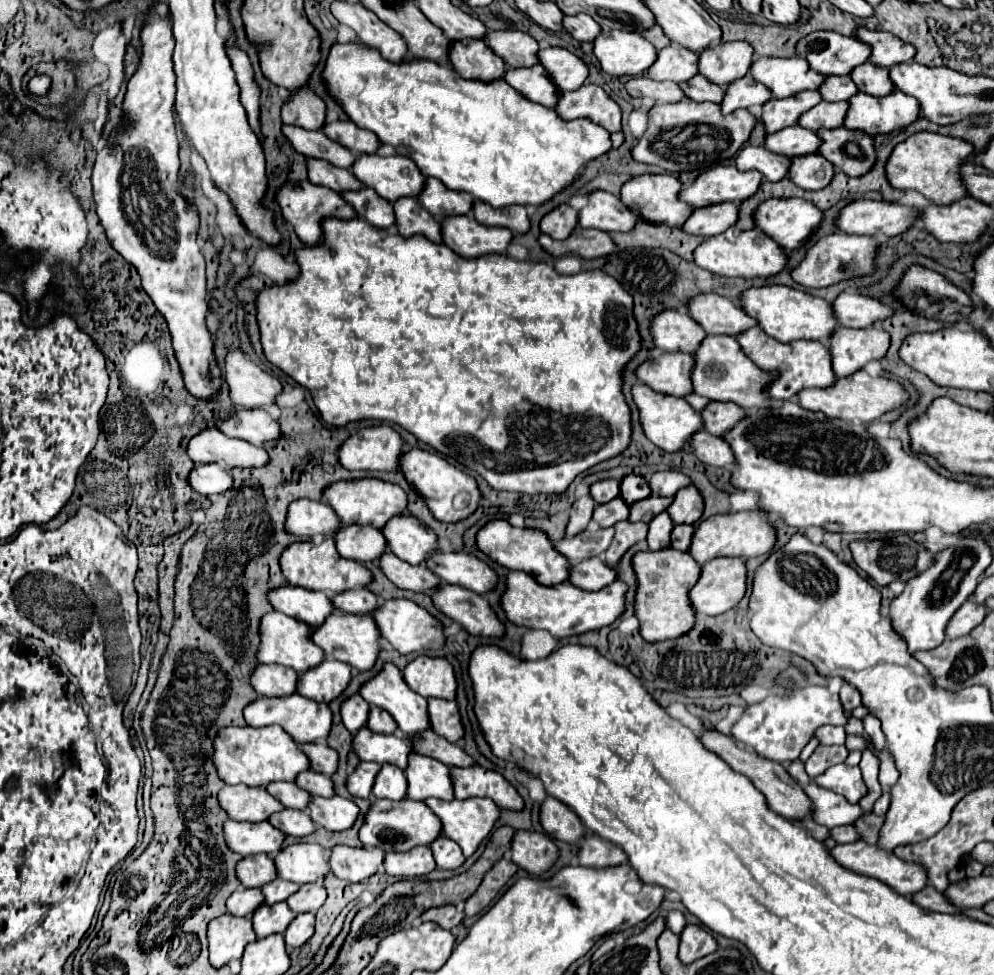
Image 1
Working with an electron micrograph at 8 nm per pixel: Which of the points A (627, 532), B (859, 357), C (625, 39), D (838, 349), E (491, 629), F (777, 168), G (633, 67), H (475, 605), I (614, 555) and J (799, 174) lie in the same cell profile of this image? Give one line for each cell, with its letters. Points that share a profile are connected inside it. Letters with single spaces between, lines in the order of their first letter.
A I
B D
C G
E H
F
J

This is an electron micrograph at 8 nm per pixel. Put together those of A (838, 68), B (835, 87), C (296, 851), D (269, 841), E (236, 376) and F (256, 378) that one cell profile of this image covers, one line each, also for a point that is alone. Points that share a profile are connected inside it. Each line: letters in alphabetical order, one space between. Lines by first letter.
A
B
C
D
E F

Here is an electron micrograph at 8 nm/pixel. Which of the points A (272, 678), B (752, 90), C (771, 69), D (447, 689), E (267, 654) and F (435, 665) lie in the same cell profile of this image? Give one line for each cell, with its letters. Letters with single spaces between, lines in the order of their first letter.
A
B
C
D F
E

